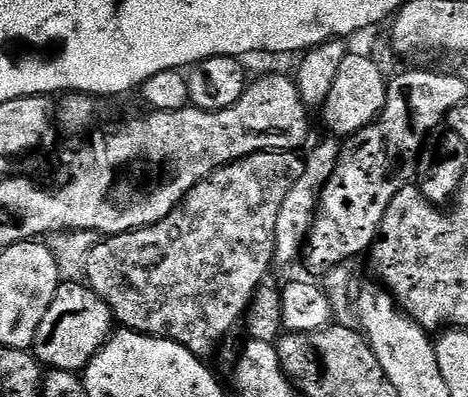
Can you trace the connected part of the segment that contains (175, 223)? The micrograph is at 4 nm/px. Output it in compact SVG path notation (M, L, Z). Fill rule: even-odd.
M257 151L234 163L228 163L226 167L220 167L215 173L211 173L203 181L199 181L185 195L181 206L177 207L165 218L150 227L141 227L137 231L128 231L122 235L110 235L102 238L100 243L91 250L86 259L85 276L87 286L104 301L113 311L113 318L122 328L130 331L138 331L140 335L153 335L156 339L170 339L179 345L183 345L192 355L206 357L221 343L221 338L236 325L242 322L243 316L249 310L249 304L257 288L266 282L265 274L269 267L274 266L273 254L275 253L275 224L279 221L279 209L283 209L283 201L287 193L291 193L291 185L299 181L299 177L305 168L305 160L295 151Z

